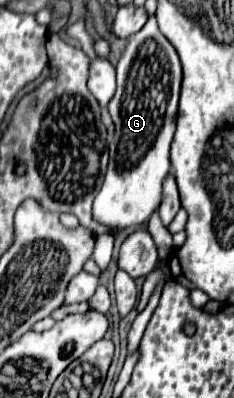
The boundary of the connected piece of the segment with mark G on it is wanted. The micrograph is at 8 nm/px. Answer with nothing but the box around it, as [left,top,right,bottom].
[94,16,182,232]

